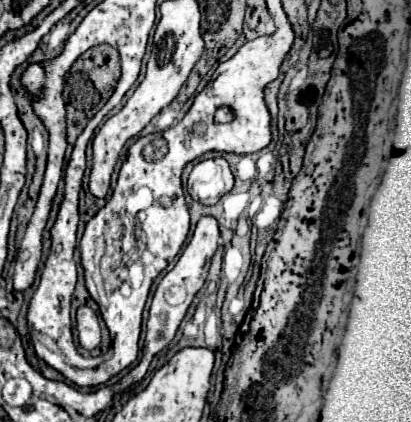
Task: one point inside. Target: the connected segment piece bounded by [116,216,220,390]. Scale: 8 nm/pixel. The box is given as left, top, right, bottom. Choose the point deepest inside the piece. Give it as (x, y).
(177, 289)

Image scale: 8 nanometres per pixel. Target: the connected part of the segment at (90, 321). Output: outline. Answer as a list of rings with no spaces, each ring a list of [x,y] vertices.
[[[88,306],[78,308],[76,330],[78,330],[78,340],[86,350],[94,350],[100,346],[100,324],[98,324],[98,316],[92,308],[88,308]]]

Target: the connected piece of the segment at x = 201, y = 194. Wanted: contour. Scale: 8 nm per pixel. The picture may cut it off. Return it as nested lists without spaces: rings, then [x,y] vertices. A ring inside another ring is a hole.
[[[224,158],[200,160],[188,176],[188,192],[194,200],[210,206],[216,204],[234,186],[234,176]]]

